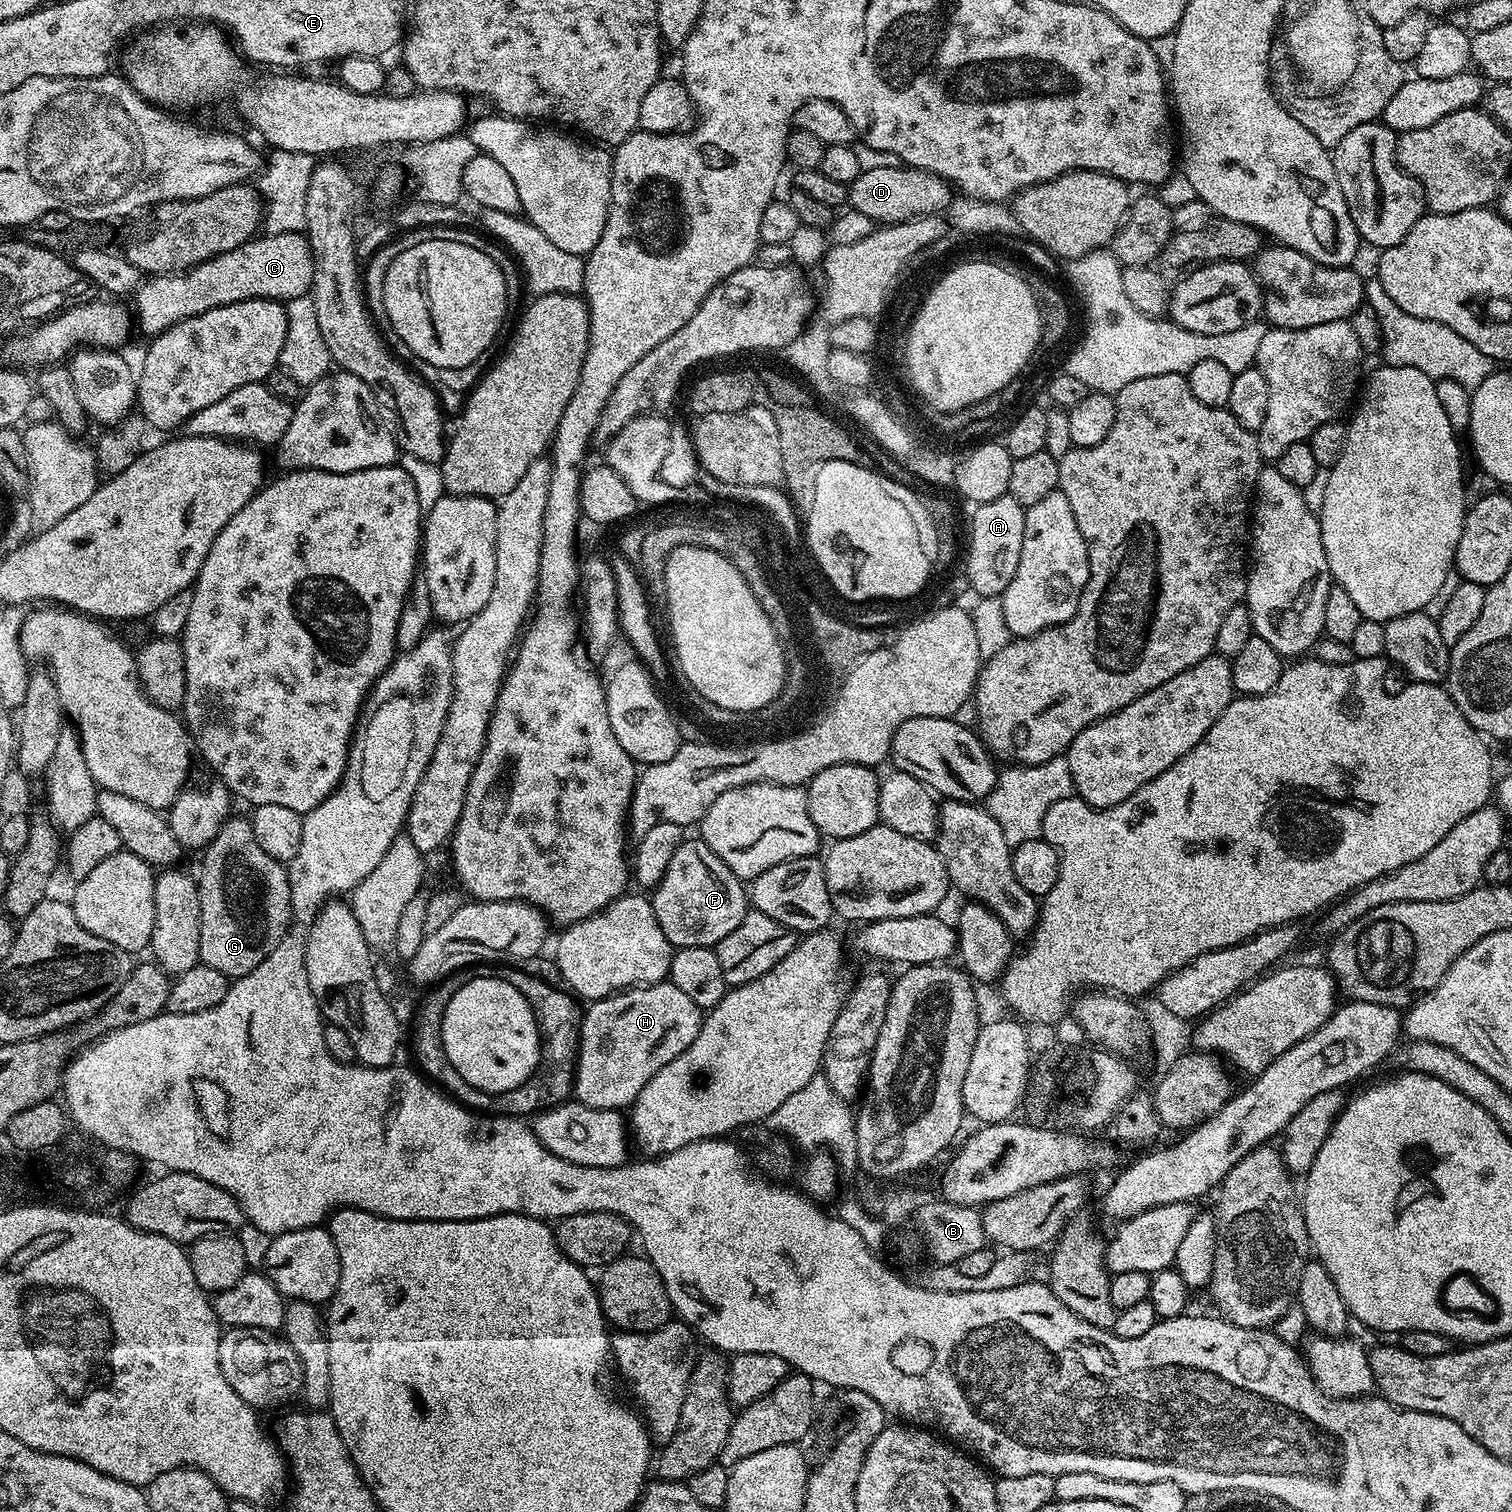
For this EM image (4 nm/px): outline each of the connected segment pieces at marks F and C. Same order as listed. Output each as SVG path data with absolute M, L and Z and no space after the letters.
M686 838L680 843L670 866L666 866L662 882L650 896L654 918L658 918L658 926L662 926L662 934L666 934L673 949L715 948L750 911L750 900L740 877L735 876L703 839L695 839Z
M304 232L257 235L226 254L218 254L182 273L145 279L134 294L134 318L137 327L151 338L170 326L218 306L230 306L247 300L289 302L309 295L312 286L312 248Z

